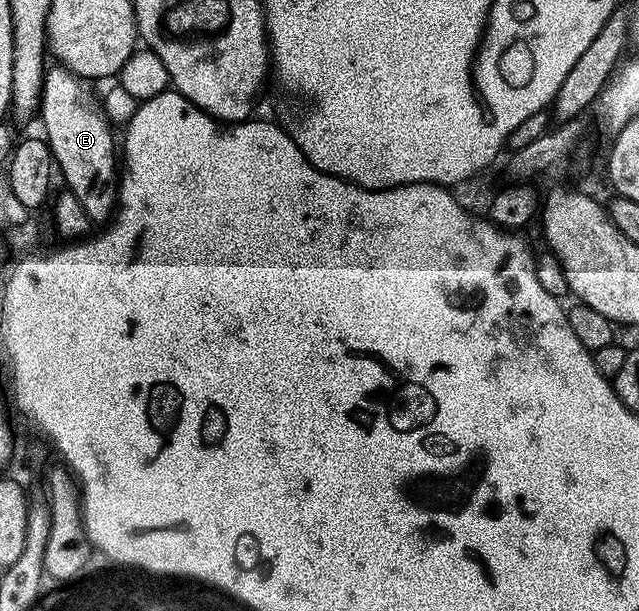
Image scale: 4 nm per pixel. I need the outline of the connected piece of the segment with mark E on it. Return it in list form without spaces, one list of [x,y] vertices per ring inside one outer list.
[[[51,66],[42,81],[40,116],[50,154],[54,156],[60,179],[62,175],[66,182],[65,190],[76,195],[91,224],[102,225],[116,210],[120,171],[116,166],[116,151],[114,155],[114,135],[110,132],[112,124],[99,100],[97,103],[86,87],[89,86],[66,67]]]

